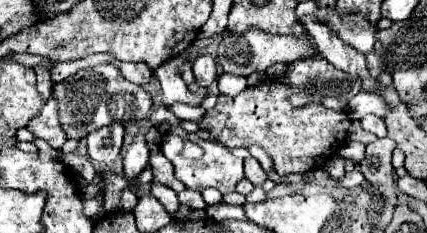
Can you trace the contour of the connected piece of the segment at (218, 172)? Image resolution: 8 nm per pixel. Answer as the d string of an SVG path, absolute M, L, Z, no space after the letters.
M165 134L161 140L161 152L171 160L171 164L175 166L175 176L191 190L203 190L203 188L217 188L221 194L229 194L235 190L237 182L243 178L243 160L235 158L231 154L229 148L221 146L221 144L213 144L209 140L201 140L197 134L189 134L189 140L195 142L197 146L203 148L201 160L187 160L183 158L183 144L185 140L173 134Z

